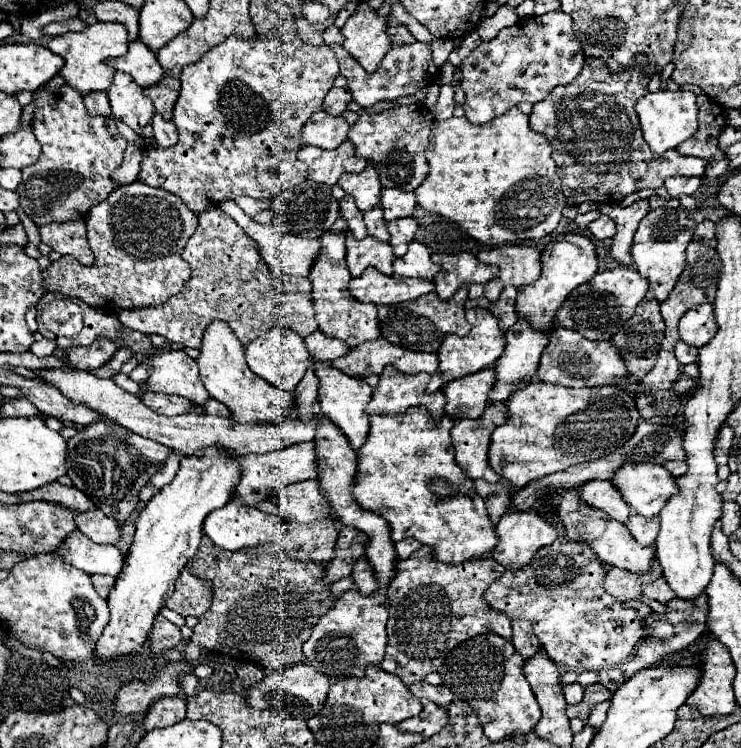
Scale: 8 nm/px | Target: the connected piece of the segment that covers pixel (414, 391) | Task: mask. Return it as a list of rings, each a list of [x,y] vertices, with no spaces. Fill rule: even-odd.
[[[385,366],[379,376],[379,386],[373,392],[367,414],[399,414],[411,406],[419,404],[419,396],[429,384],[429,374],[401,374],[393,366]]]

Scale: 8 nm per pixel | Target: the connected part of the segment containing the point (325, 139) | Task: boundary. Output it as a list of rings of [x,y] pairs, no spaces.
[[[315,112],[311,120],[305,122],[299,134],[299,144],[315,144],[327,150],[337,148],[349,132],[349,124],[341,116],[329,116],[327,112]]]

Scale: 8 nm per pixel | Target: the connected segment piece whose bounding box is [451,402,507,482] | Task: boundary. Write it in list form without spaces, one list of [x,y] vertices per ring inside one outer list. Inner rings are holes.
[[[493,402],[477,420],[455,420],[455,428],[451,430],[455,460],[469,478],[483,478],[487,482],[501,480],[489,464],[489,442],[493,428],[503,422],[507,422],[505,402]]]

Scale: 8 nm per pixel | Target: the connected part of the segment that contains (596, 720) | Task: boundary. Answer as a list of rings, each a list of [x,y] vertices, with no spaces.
[[[601,702],[601,704],[597,704],[597,706],[593,708],[593,712],[591,712],[591,716],[589,716],[587,722],[591,724],[591,728],[595,728],[595,732],[599,732],[599,728],[601,728],[601,724],[603,724],[603,720],[605,720],[607,708],[609,708],[609,702]]]

